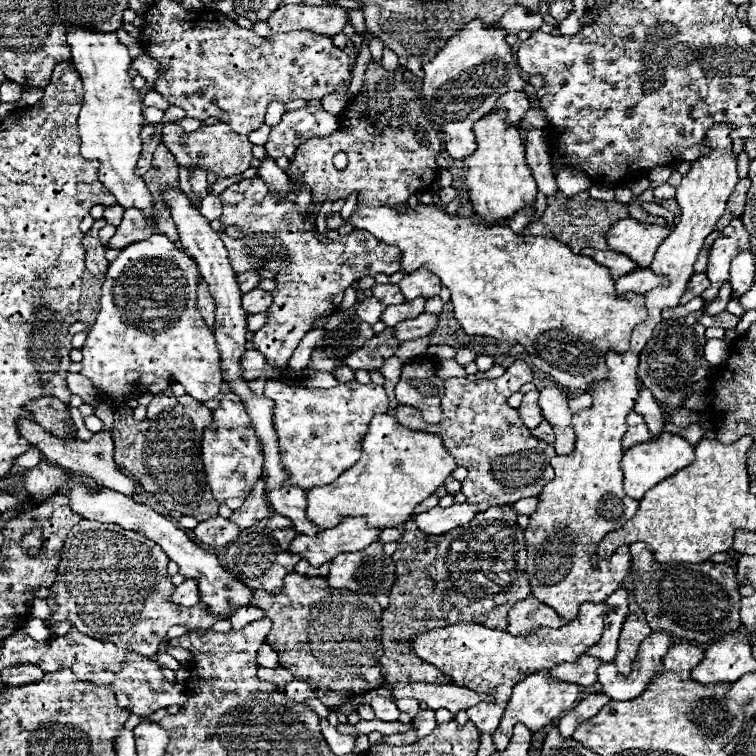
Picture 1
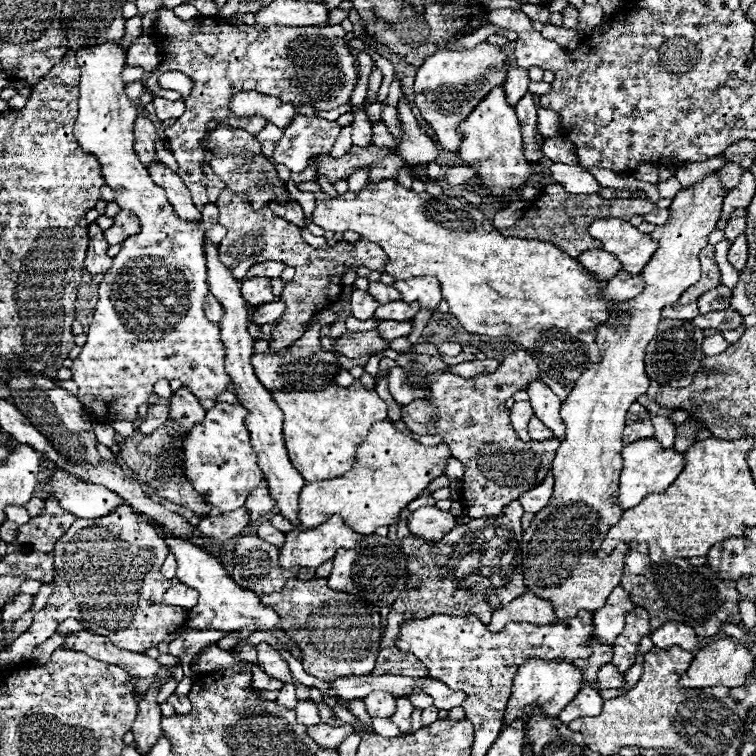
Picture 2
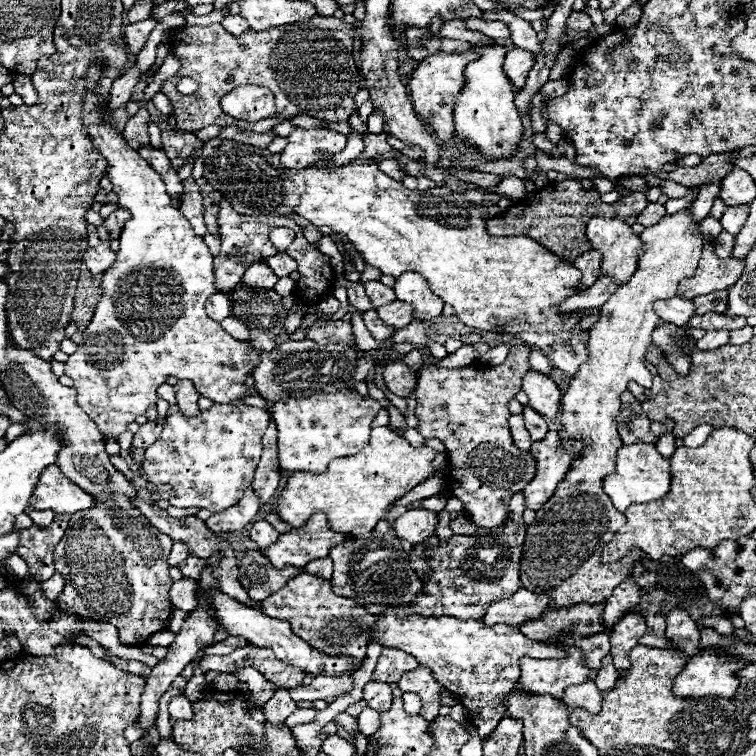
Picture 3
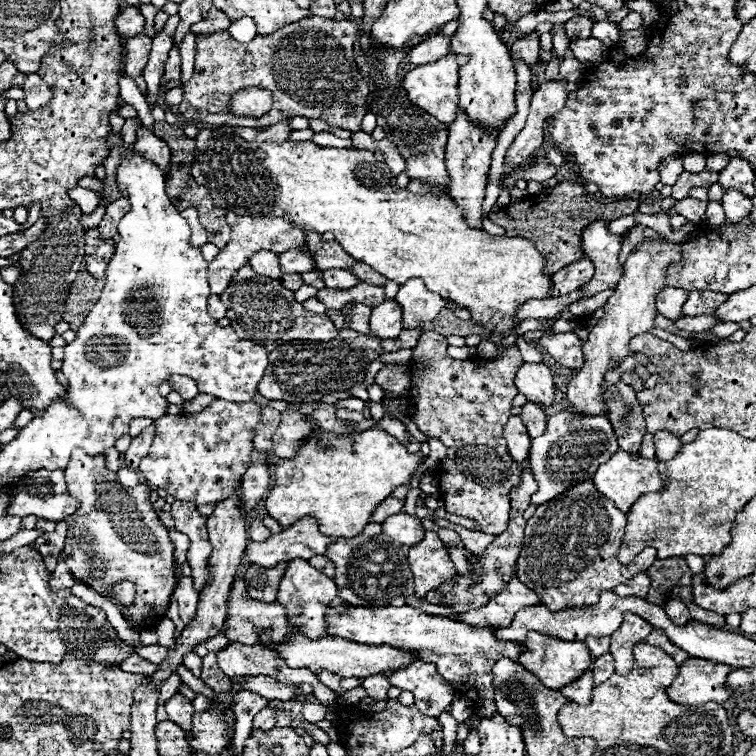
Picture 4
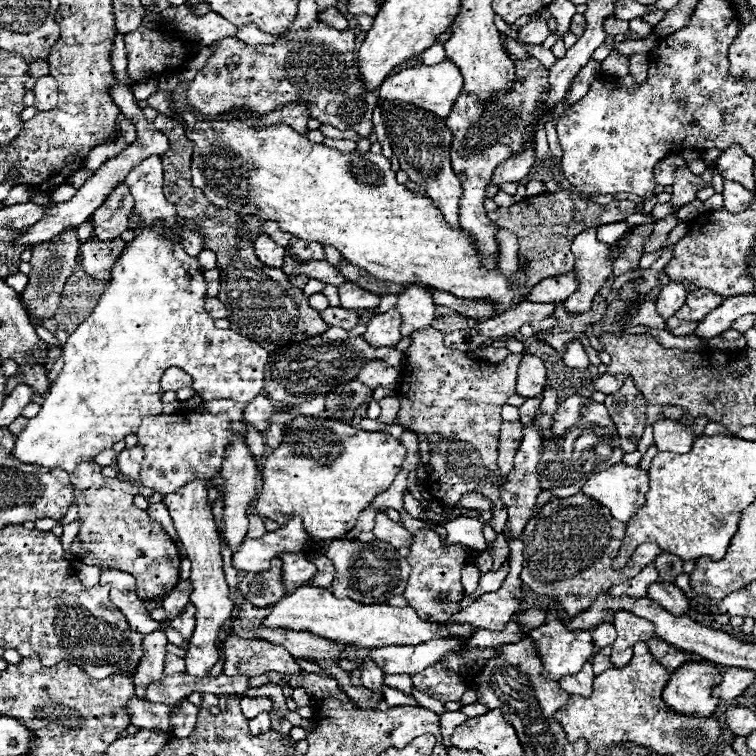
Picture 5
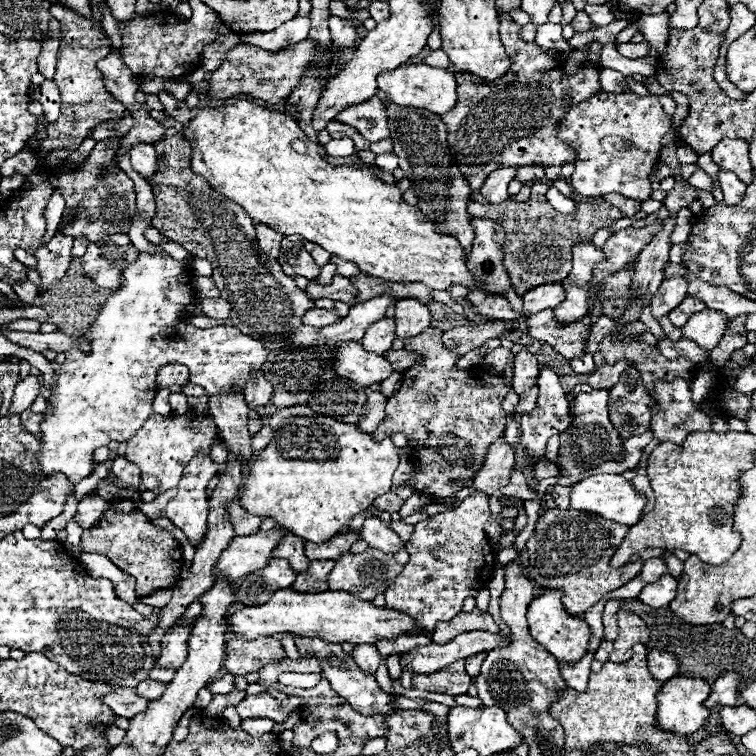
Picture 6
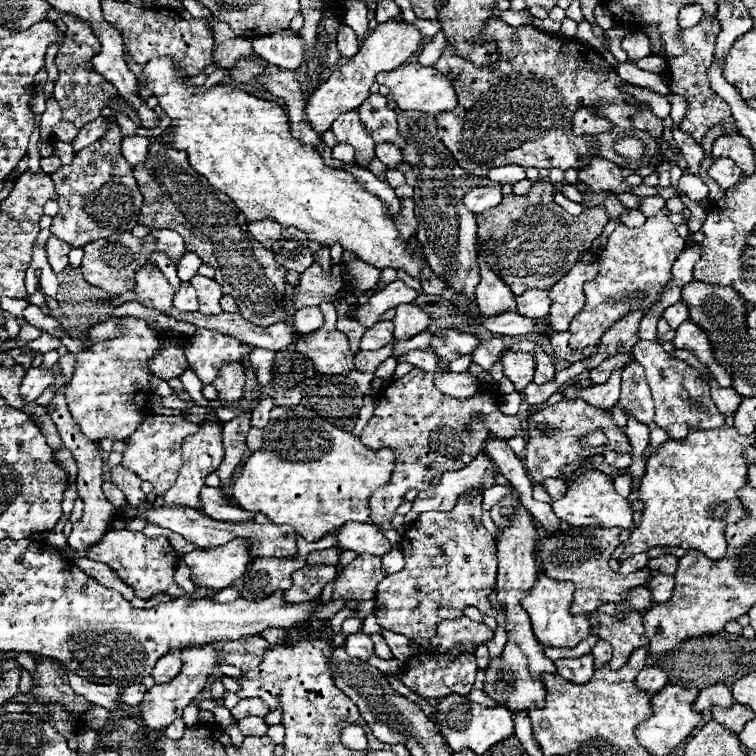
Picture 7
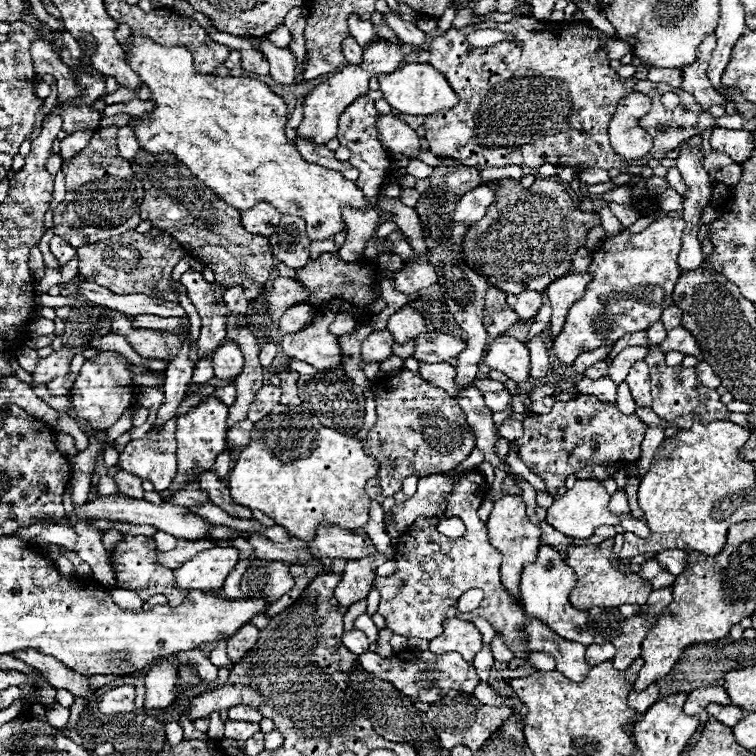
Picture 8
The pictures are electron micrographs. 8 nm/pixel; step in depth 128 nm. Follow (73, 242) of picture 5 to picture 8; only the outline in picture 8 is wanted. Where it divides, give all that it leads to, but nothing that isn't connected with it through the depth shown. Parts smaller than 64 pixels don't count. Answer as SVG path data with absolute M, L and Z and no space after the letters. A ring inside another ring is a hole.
M54 236L54 238L50 240L50 250L52 250L52 254L58 258L58 262L60 262L62 266L76 256L76 248L70 246L68 242L64 242L60 236Z

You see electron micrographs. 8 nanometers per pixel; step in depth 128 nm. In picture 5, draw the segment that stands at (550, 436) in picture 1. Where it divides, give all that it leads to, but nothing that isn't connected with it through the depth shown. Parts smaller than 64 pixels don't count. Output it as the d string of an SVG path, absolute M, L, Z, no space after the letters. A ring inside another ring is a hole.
M528 398L522 406L518 406L520 422L522 422L522 424L530 424L530 420L532 420L532 416L536 414L538 406L540 406L540 398Z

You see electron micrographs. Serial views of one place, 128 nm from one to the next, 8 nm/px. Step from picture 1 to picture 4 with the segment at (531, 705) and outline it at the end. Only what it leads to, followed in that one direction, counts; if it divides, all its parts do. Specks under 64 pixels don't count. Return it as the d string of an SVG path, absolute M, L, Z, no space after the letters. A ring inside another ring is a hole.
M528 632L526 640L524 640L524 648L526 650L518 656L518 662L526 670L530 670L544 686L548 686L552 690L560 690L566 684L570 684L572 680L580 678L592 664L592 656L590 656L584 640L582 642L580 640L568 642L568 640L558 640L558 638L540 634L540 632Z

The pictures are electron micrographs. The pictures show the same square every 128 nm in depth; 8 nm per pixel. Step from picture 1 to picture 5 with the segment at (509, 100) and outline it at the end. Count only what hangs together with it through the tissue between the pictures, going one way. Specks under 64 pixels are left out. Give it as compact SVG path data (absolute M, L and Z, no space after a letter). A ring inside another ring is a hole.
M532 14L530 22L520 28L520 40L526 44L542 44L548 34L550 30L546 26L546 20L538 14Z

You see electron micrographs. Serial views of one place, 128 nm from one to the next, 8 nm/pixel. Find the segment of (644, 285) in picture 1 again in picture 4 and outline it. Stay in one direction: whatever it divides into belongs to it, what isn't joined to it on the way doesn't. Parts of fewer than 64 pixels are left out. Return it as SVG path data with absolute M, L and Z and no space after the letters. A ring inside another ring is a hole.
M578 290L568 294L568 296L558 296L558 298L532 298L532 300L526 300L516 310L516 322L530 320L530 318L554 318L562 310L566 310L570 304L574 304L576 300L580 300Z

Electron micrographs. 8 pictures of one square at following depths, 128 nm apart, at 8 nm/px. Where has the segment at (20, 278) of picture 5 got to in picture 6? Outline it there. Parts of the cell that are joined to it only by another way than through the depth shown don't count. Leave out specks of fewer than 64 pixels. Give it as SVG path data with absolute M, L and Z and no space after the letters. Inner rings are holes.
M32 282L16 284L16 286L14 286L14 292L16 292L16 294L20 296L20 300L26 302L26 304L32 304L32 302L36 300L36 296L38 296L38 290L36 290L36 286L34 286Z

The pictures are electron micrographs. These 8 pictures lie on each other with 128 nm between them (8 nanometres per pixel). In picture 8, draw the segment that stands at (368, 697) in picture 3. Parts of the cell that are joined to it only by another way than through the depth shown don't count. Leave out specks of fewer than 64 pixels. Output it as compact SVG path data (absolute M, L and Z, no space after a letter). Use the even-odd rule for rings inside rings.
M346 630L346 632L342 634L342 644L344 644L350 652L354 652L354 654L360 656L362 652L368 652L370 640L368 640L366 634L360 632L360 630Z

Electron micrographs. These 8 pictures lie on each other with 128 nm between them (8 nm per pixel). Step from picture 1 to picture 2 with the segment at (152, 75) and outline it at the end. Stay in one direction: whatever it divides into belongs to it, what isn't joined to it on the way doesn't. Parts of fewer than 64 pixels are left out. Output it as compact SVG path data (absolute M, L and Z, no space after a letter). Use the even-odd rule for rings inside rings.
M148 34L138 36L126 50L126 66L142 66L146 72L152 72L158 64L160 64L158 48L154 46Z

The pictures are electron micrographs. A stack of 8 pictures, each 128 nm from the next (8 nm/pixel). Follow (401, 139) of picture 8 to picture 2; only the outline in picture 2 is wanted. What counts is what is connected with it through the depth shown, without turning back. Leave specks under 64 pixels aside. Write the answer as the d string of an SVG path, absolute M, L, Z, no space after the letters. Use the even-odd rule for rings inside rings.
M164 8L164 10L160 10L158 20L154 22L150 36L160 38L160 40L154 40L154 44L158 46L158 52L164 56L162 56L158 70L152 72L152 76L146 80L148 90L154 96L162 96L166 100L182 100L182 96L178 92L160 88L158 76L164 72L178 70L194 80L192 94L188 98L184 98L186 112L180 118L176 118L174 126L166 128L166 138L170 138L172 154L178 160L178 174L182 176L184 184L188 186L198 210L204 210L204 206L208 204L206 188L200 182L200 178L204 174L200 168L200 164L204 160L204 150L200 146L200 140L202 140L202 136L206 136L208 124L210 122L232 124L232 126L244 128L246 132L252 132L252 134L258 134L266 126L266 119L262 116L252 116L252 118L232 116L232 112L228 112L228 96L232 96L232 92L252 88L258 92L266 92L270 96L280 96L282 102L294 104L294 106L306 104L306 106L312 106L314 110L336 110L350 100L352 90L358 82L358 64L350 52L348 42L344 40L346 30L340 24L332 24L332 26L270 26L266 30L256 30L246 24L232 26L232 24L228 24L228 20L222 20L222 18L198 16L196 20L180 20L174 16L174 10Z

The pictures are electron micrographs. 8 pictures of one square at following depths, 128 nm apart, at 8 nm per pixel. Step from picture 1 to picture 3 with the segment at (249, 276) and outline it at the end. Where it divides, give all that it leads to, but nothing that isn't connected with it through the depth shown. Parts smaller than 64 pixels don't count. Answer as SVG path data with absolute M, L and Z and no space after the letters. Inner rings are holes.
M280 252L280 254L276 254L276 256L272 256L272 258L266 258L264 262L268 262L270 264L270 268L274 270L274 274L276 276L290 276L292 272L296 272L298 270L298 264L296 264L296 260L294 258L290 258L288 254L284 254L284 252Z

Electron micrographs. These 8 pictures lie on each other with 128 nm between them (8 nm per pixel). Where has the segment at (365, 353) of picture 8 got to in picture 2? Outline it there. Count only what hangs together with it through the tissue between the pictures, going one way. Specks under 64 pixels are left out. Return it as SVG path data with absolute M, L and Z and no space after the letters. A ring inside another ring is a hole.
M396 300L396 302L388 302L388 304L378 306L374 312L374 318L406 322L406 320L412 320L418 310L420 308L416 308L416 304L404 304L402 300Z

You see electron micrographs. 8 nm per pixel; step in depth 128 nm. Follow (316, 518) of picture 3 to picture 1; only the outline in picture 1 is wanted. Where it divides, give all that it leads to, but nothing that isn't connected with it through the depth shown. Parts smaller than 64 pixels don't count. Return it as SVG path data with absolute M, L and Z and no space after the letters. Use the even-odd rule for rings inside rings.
M344 518L338 526L322 530L316 536L298 534L290 542L288 552L300 554L312 566L322 566L340 552L358 552L360 548L368 548L372 542L380 540L378 534L380 528L368 528L364 518Z

